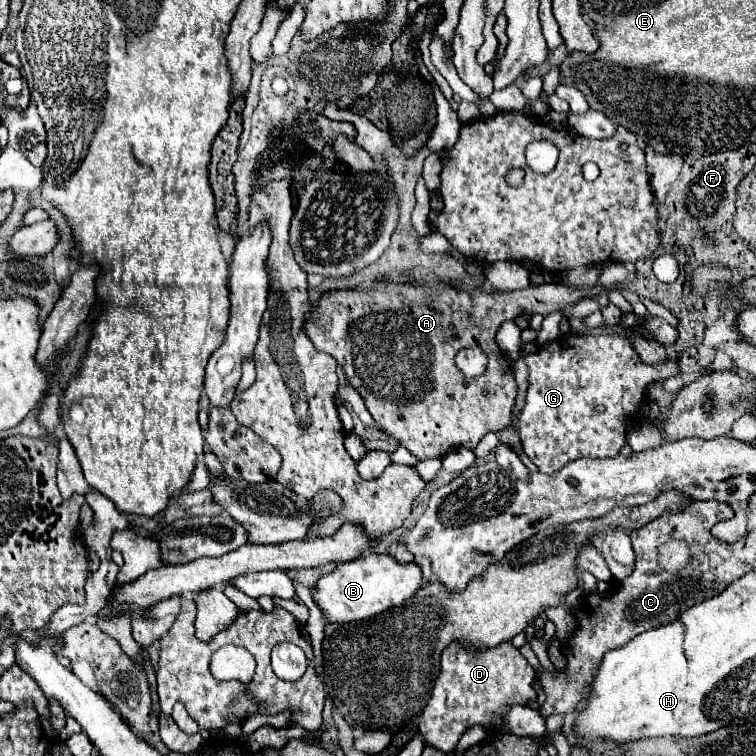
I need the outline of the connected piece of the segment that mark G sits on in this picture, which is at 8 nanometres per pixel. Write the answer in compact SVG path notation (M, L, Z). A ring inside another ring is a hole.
M565 335L551 343L545 343L537 353L523 357L529 369L529 389L527 405L517 417L517 433L527 457L537 465L545 475L555 475L563 465L579 459L581 455L589 457L613 457L619 455L619 449L627 445L627 431L631 429L635 417L641 411L645 399L645 389L655 381L665 381L679 371L677 359L667 357L663 363L647 365L639 359L633 349L633 341L627 335ZM595 405L605 405L605 411L595 411Z

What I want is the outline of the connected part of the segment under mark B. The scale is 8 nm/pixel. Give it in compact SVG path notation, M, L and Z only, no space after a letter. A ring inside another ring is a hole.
M365 553L353 561L339 563L329 575L315 583L313 601L323 613L325 623L351 623L379 615L389 607L401 605L421 589L421 569L417 563L401 565L391 555Z

